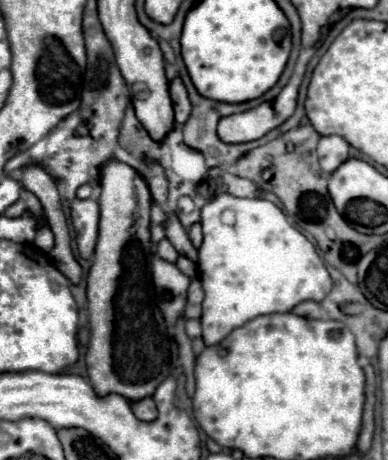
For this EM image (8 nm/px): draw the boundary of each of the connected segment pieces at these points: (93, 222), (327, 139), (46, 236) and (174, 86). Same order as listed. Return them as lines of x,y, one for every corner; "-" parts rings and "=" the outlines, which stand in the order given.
74,200
70,204
70,218
76,230
76,242
80,256
90,260
94,254
94,244
98,236
98,202
96,200
=
322,136
318,144
318,158
320,168
330,174
334,172
342,162
348,160
350,144
342,136
=
44,224
44,230
42,230
42,240
40,242
34,242
40,250
44,250
44,252
50,252
52,248
54,248
54,234
52,234
52,230
50,230
50,226
48,224
=
178,76
170,82
170,96
172,96
172,102
174,102
176,122
184,124
190,116
190,100
188,100
188,92
186,92
186,88
184,88
184,84

